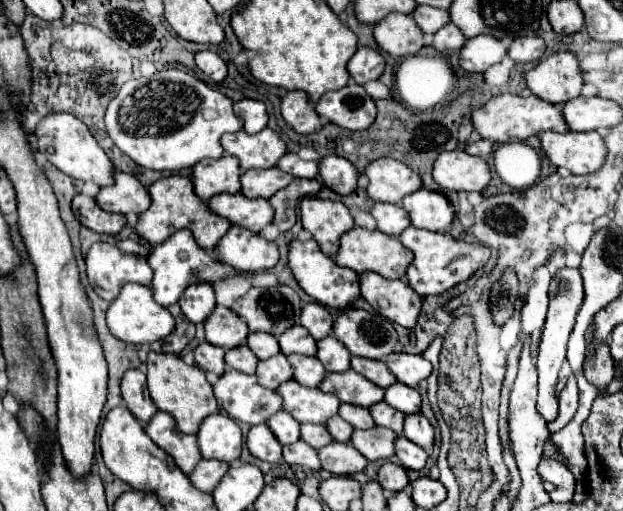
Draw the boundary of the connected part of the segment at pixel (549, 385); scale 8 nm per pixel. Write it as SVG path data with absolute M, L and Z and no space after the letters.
M560 268L550 282L550 290L548 290L548 316L544 324L542 339L540 342L540 354L537 359L537 369L539 374L538 380L538 397L536 408L540 412L540 416L544 420L554 420L558 414L558 406L556 406L556 398L550 396L550 392L554 392L554 384L558 380L558 372L562 366L562 360L566 358L567 343L574 328L574 320L578 314L578 308L582 304L582 276L578 272L578 268Z

